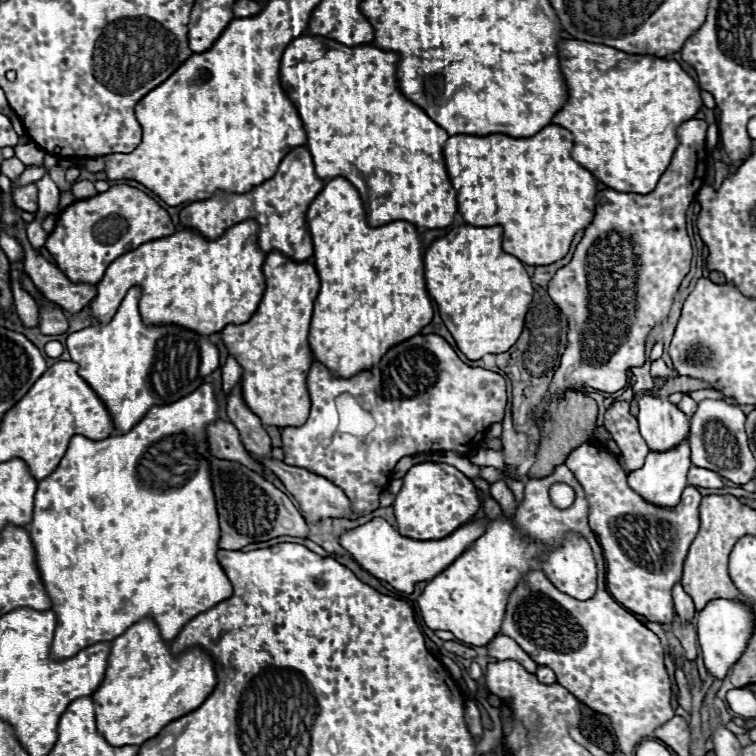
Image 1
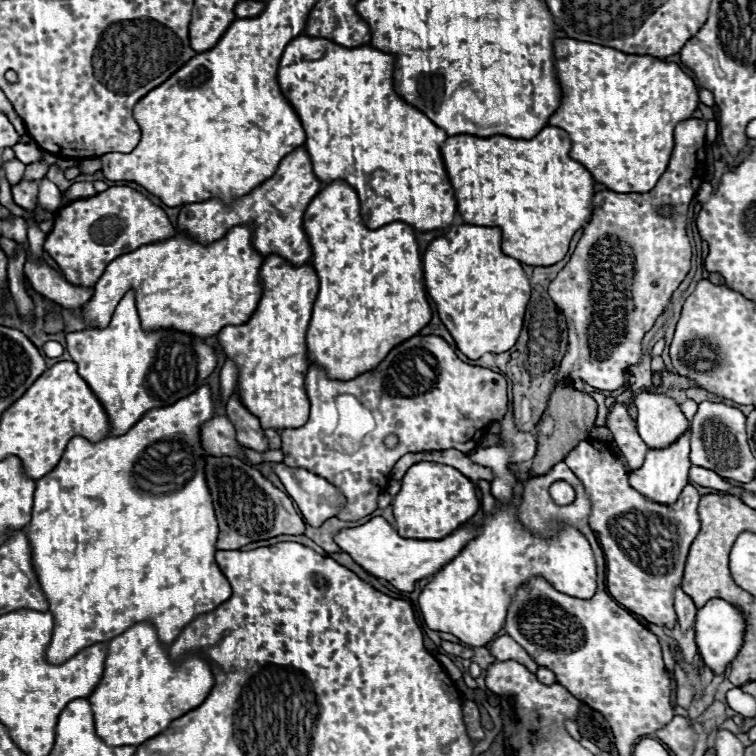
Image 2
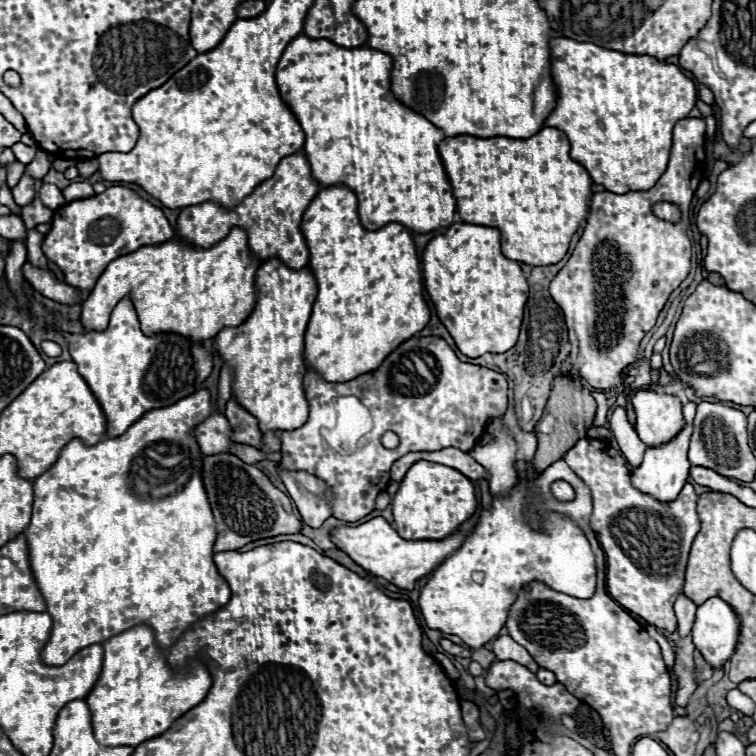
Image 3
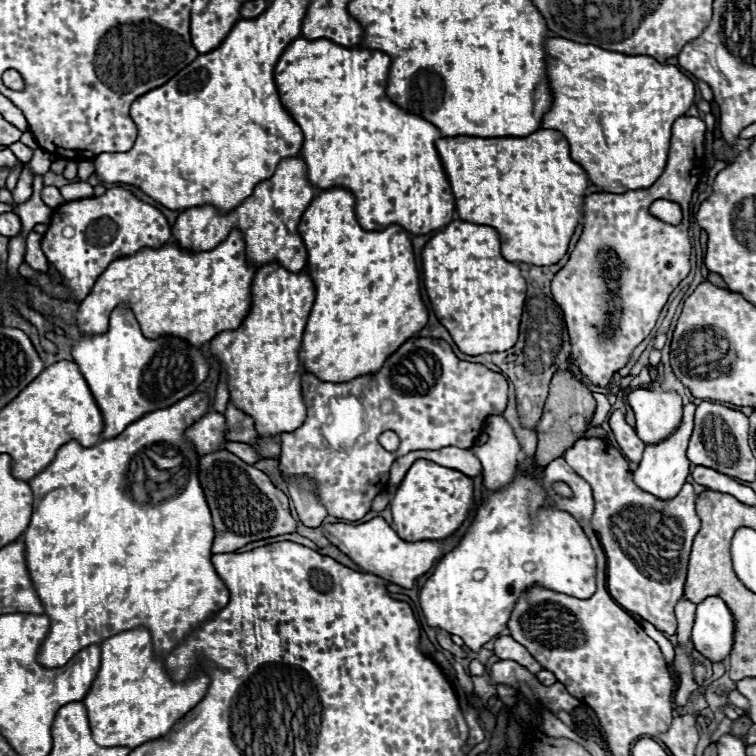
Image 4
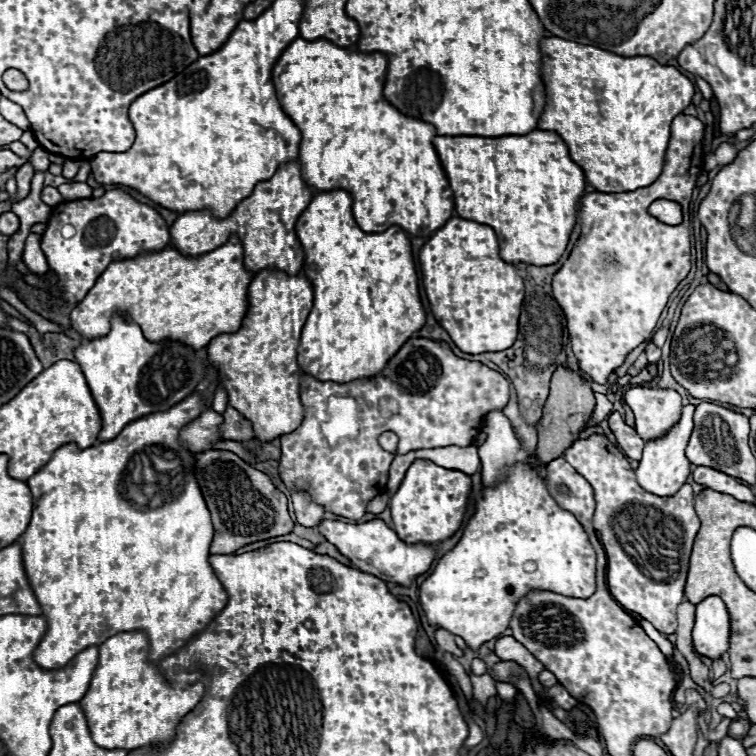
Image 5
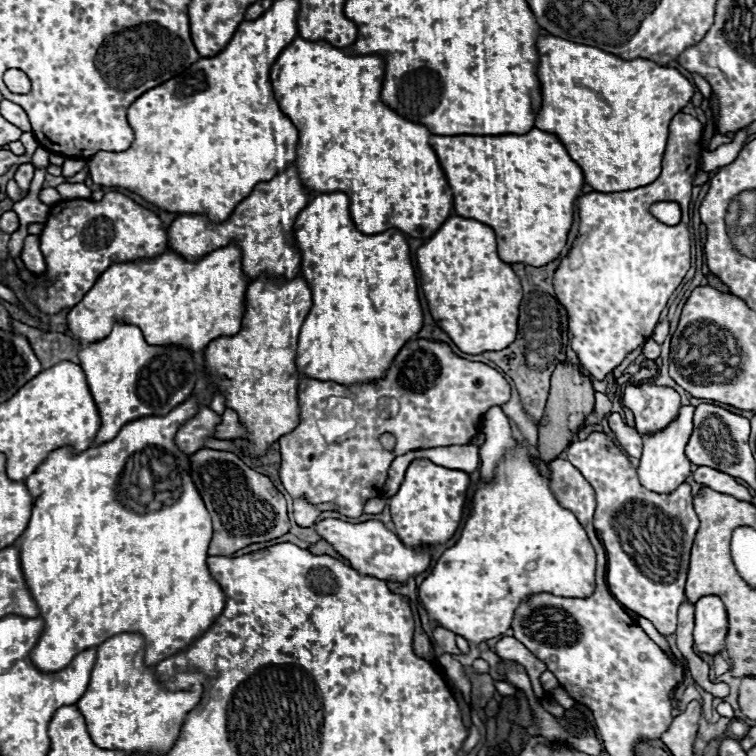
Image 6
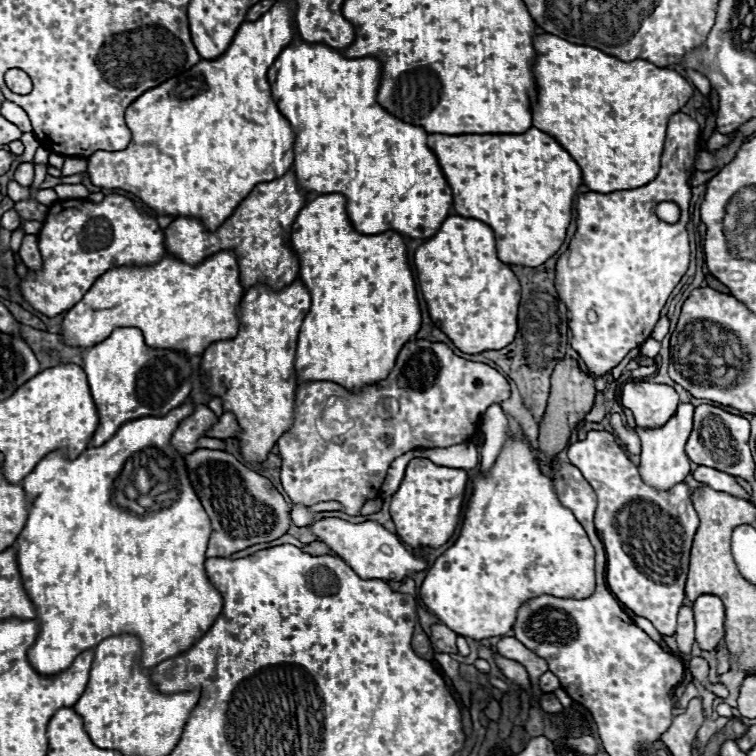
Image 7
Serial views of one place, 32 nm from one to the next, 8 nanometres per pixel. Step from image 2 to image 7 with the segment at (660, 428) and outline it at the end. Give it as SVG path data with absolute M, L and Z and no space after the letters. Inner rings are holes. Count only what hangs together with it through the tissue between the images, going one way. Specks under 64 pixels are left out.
M626 382L620 394L622 406L634 412L636 424L642 428L658 428L674 416L678 408L678 394L672 386L654 382Z

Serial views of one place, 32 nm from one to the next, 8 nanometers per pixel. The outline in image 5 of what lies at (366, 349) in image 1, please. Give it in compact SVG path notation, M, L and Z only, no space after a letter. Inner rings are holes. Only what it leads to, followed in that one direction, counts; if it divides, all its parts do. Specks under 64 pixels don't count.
M344 190L318 194L296 222L296 234L304 250L304 274L314 290L314 306L302 328L298 346L298 366L318 380L348 384L362 378L380 376L388 360L426 322L418 294L418 276L406 232L392 226L380 234L362 232L352 216L352 198Z

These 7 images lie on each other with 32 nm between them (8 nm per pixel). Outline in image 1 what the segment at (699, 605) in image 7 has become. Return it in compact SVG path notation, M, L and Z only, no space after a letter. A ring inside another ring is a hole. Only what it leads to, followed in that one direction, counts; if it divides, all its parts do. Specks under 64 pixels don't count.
M724 598L710 600L698 612L698 644L702 650L704 664L714 678L726 678L728 670L742 656L748 636L752 634L752 620L754 620L752 612L744 604L724 600Z

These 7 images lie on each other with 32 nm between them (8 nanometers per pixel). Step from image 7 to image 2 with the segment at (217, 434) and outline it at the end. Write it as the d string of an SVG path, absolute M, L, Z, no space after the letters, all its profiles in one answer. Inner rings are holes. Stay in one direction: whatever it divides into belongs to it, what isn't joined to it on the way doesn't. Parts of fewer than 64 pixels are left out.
M232 394L228 404L226 404L226 418L234 424L236 428L236 440L246 446L252 448L256 452L266 452L268 450L268 442L264 436L264 430L260 428L260 422L254 414L250 414L242 402L238 400L238 394Z

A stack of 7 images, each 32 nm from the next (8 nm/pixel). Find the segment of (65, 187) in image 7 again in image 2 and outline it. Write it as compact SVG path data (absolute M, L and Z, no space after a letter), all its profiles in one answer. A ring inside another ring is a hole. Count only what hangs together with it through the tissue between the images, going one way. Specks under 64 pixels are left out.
M74 182L74 184L64 192L64 196L66 196L68 200L82 200L82 198L94 196L94 194L96 194L96 190L92 188L92 182Z

